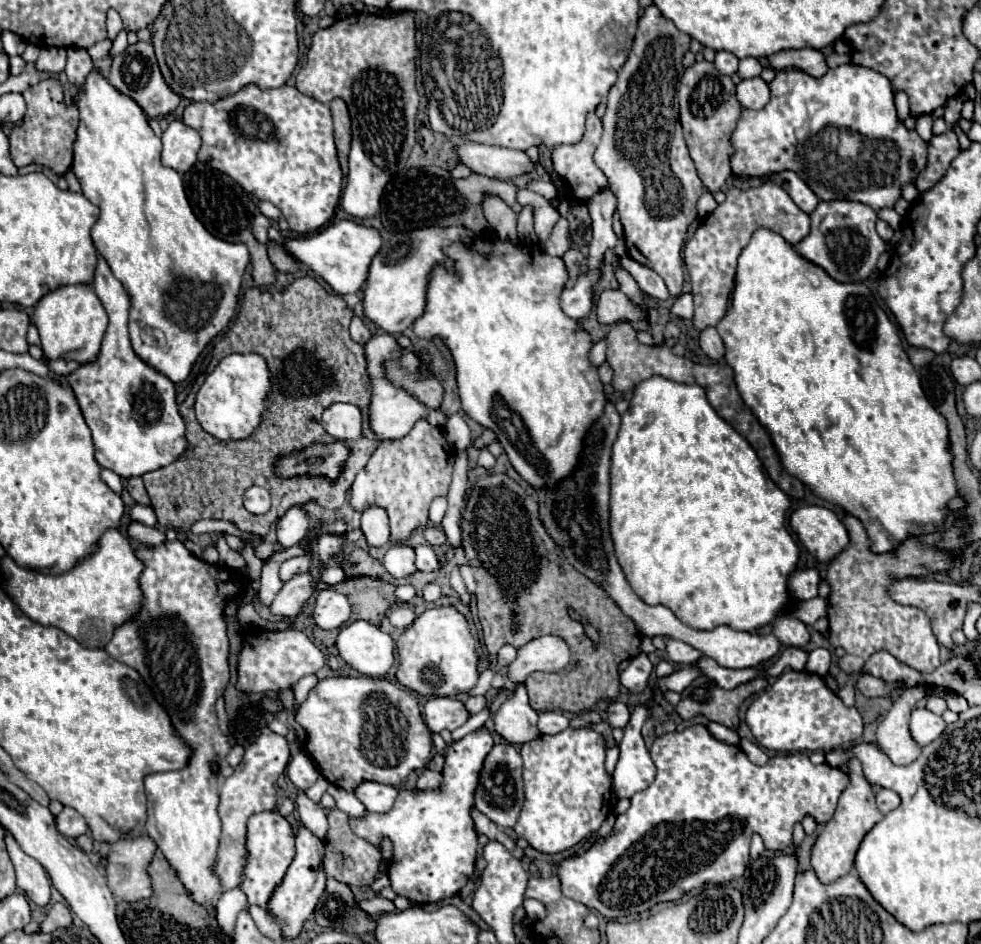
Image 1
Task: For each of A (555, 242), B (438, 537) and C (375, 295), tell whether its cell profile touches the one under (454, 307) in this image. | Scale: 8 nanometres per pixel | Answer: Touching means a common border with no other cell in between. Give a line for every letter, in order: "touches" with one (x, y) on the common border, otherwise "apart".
A: touches (547, 254)
B: apart
C: touches (445, 269)

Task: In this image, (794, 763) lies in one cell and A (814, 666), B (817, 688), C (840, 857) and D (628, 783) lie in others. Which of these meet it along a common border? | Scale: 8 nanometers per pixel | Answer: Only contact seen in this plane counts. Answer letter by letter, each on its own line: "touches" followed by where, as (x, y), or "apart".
A: apart
B: touches (791, 752)
C: touches (838, 799)
D: touches (654, 777)

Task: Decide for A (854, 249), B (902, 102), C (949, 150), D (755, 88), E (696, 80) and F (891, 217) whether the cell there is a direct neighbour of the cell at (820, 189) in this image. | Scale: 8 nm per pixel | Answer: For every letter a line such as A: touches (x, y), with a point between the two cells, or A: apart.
A: touches (852, 200)
B: touches (896, 109)
C: touches (926, 161)
D: touches (765, 104)
E: touches (733, 144)
F: touches (885, 207)

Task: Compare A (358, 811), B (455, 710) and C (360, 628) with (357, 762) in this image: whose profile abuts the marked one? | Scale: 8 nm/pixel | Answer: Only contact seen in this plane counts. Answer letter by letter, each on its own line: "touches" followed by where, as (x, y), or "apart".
A: touches (341, 788)
B: touches (424, 719)
C: touches (371, 676)

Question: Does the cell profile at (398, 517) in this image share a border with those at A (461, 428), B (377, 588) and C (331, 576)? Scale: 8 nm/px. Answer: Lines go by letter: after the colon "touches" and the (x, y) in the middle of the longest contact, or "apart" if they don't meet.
A: touches (447, 441)
B: apart
C: apart

